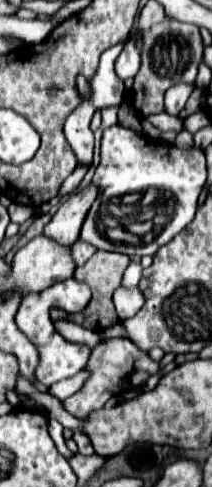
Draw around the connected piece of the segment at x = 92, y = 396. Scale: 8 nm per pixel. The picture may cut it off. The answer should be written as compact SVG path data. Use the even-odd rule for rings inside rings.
M104 339L92 349L88 369L92 371L92 377L84 383L84 387L78 393L64 399L64 409L68 409L80 421L86 421L92 411L104 407L104 403L110 397L118 397L126 391L140 389L148 381L148 377L160 373L160 363L154 361L148 353L144 353L140 347L136 347L130 339Z

